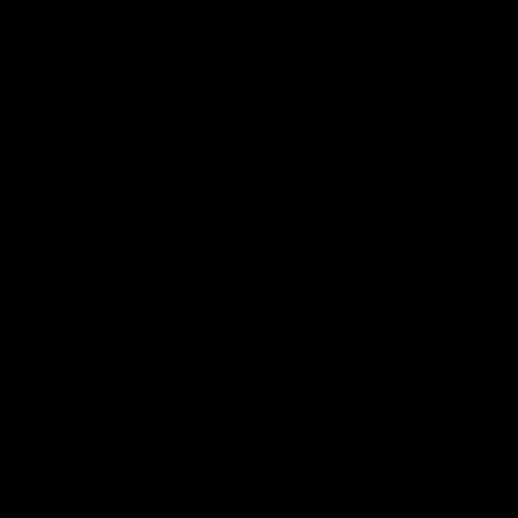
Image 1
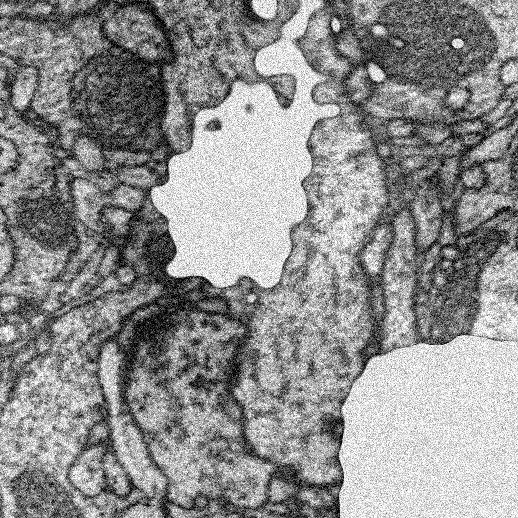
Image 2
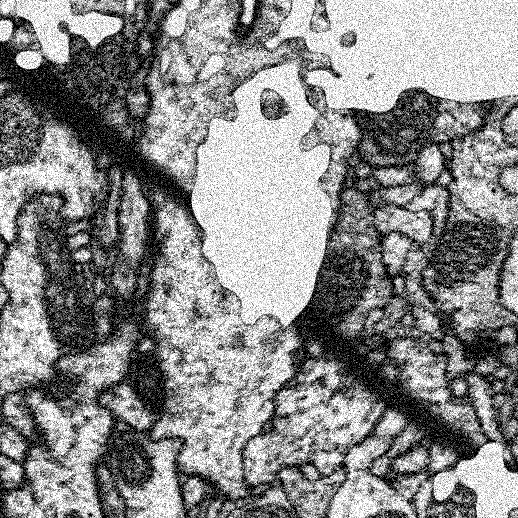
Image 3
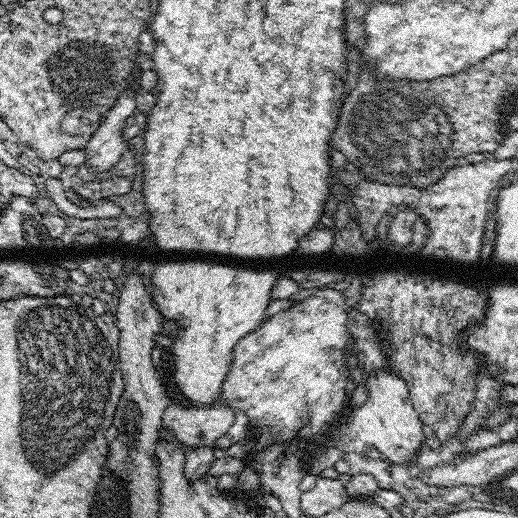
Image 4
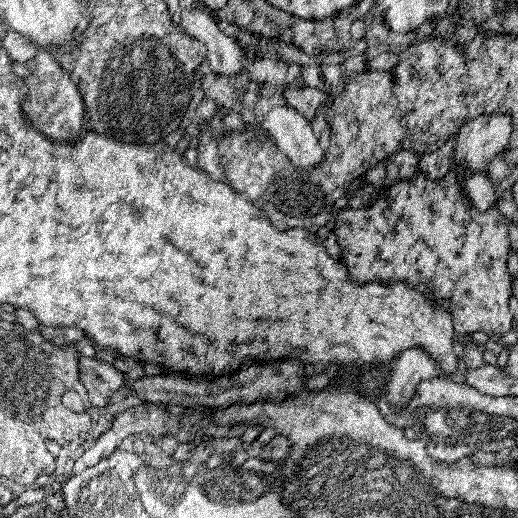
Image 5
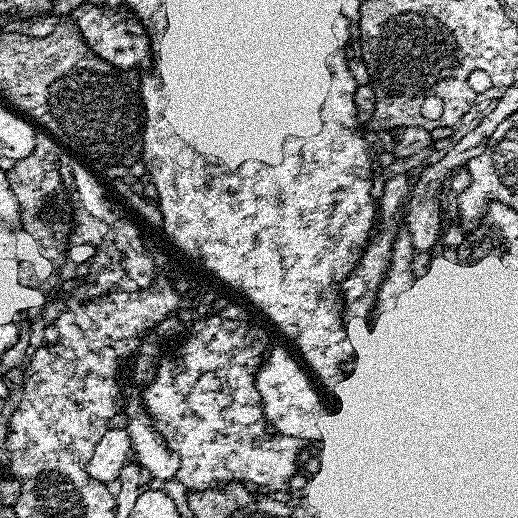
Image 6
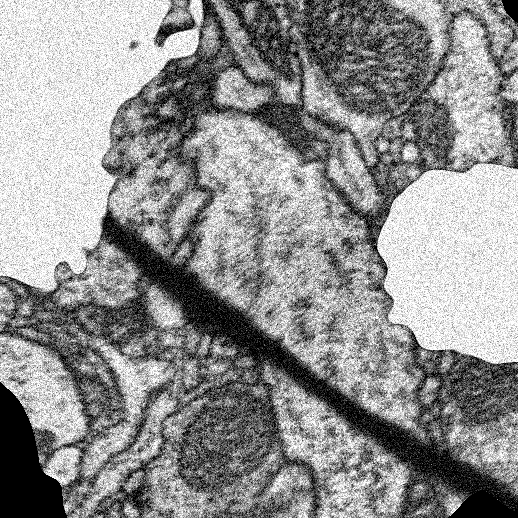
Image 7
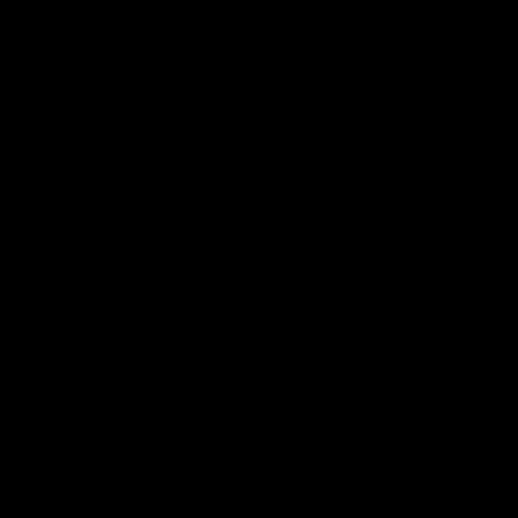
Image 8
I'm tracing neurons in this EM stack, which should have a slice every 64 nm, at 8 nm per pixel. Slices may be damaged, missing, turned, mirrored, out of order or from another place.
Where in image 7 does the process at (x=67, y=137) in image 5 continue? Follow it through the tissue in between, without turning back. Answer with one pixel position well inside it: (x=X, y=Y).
(x=290, y=485)

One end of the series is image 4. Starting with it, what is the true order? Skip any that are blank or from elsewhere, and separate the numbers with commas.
4, 7, 5, 6, 2, 3

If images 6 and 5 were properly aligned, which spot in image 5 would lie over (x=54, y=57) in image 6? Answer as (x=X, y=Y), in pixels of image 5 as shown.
(x=90, y=41)

